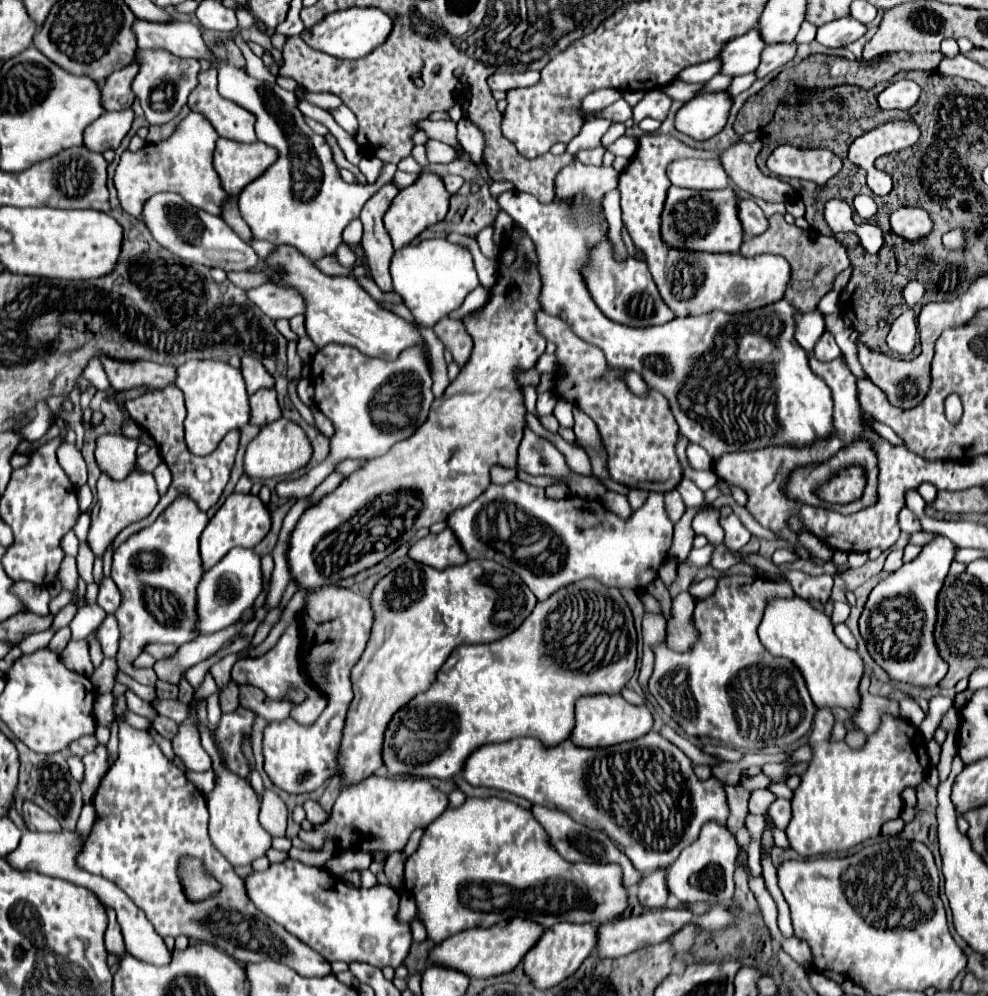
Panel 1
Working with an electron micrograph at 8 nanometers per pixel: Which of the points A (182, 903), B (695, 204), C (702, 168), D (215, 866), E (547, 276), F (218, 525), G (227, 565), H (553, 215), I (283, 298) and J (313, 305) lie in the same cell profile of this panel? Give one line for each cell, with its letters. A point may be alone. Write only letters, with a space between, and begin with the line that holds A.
A D
B
C
E H
F
G
I
J

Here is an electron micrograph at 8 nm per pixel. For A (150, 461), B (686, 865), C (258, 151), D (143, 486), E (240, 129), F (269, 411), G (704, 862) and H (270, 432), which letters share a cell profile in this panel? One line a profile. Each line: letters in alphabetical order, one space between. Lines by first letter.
A
B G
C
D
E
F
H

